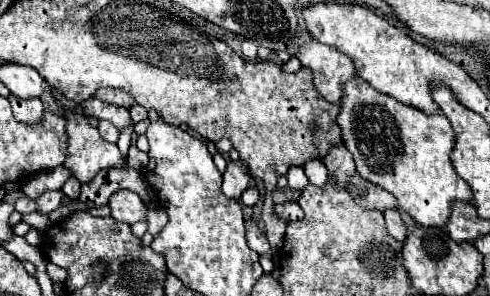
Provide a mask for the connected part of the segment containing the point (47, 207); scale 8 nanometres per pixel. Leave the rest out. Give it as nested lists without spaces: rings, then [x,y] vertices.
[[[49,191],[49,193],[43,193],[39,199],[37,199],[37,205],[39,205],[39,211],[49,215],[53,209],[57,209],[61,205],[61,199],[63,199],[63,193],[61,191]]]

